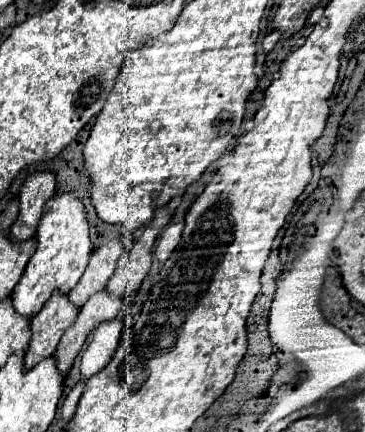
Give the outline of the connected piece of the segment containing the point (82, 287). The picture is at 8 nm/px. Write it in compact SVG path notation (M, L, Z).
M111 240L109 244L103 244L101 248L97 248L91 254L89 266L87 266L81 282L69 292L67 298L77 308L81 308L83 302L87 302L87 298L91 298L93 294L97 294L99 290L103 290L107 286L121 254L123 254L123 248L121 248L119 240Z

